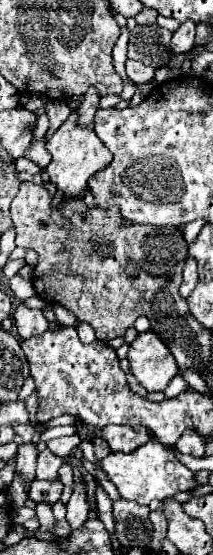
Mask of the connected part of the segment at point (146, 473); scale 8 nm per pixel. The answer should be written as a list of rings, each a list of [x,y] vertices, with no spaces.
[[[150,439],[142,447],[134,449],[134,453],[110,453],[106,459],[100,461],[102,469],[106,471],[108,479],[118,487],[122,499],[132,499],[140,505],[148,505],[152,499],[166,499],[182,491],[194,489],[196,473],[190,471],[184,463],[178,459],[176,447],[166,447],[156,439]]]

